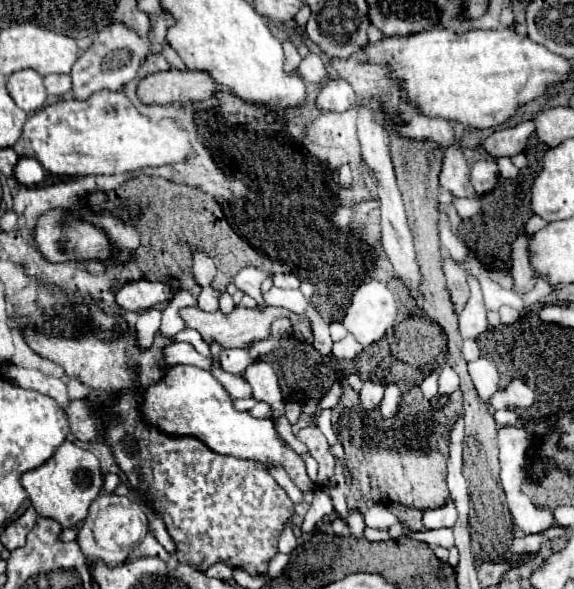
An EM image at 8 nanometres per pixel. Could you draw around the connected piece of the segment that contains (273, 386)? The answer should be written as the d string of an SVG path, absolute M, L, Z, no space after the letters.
M254 361L244 371L246 381L252 387L252 397L256 401L264 401L272 409L272 419L276 421L280 415L284 415L284 401L278 387L278 377L274 369L264 361Z

